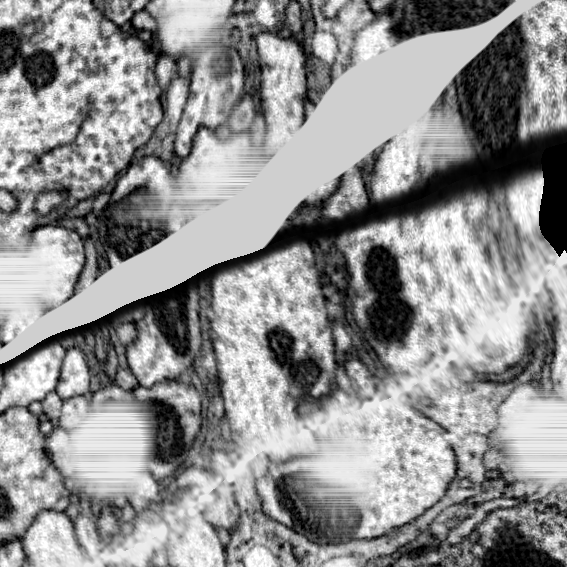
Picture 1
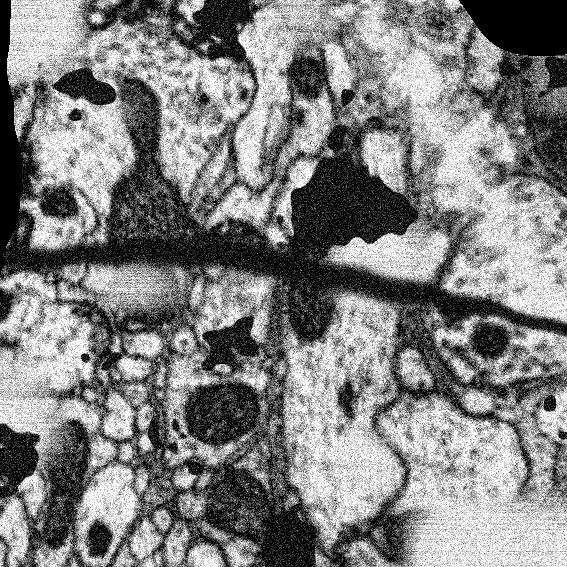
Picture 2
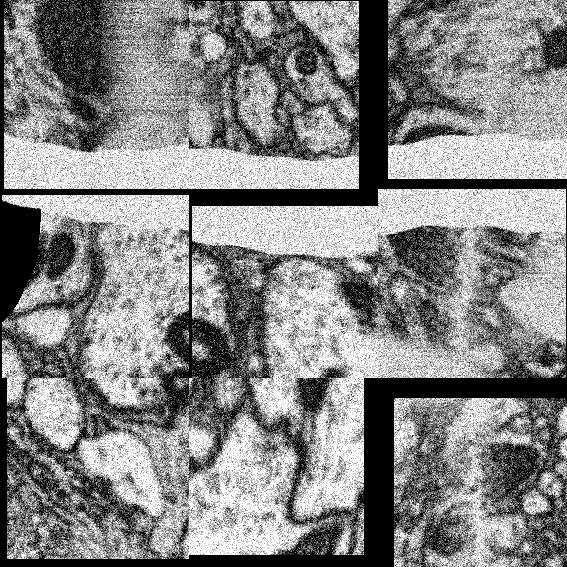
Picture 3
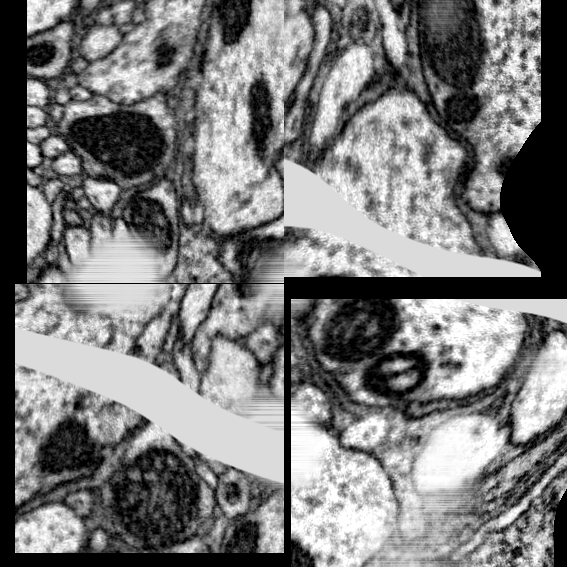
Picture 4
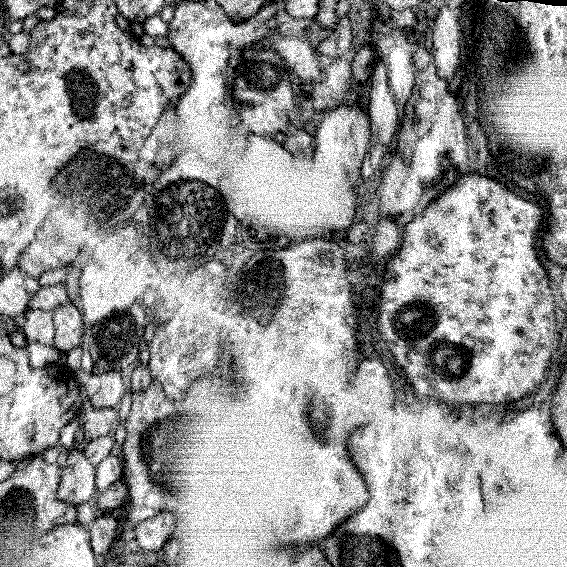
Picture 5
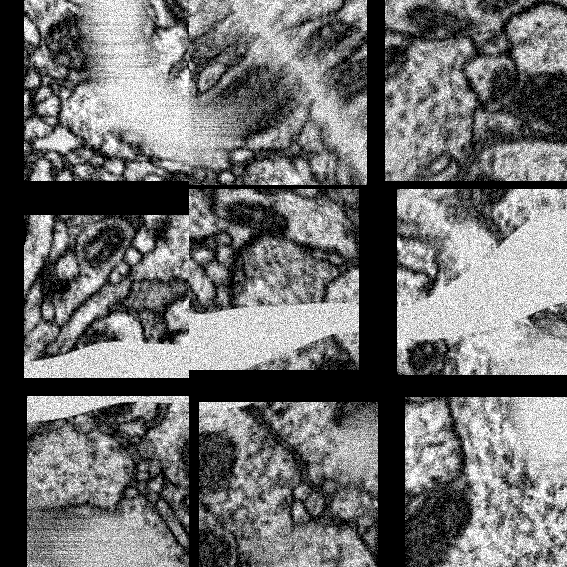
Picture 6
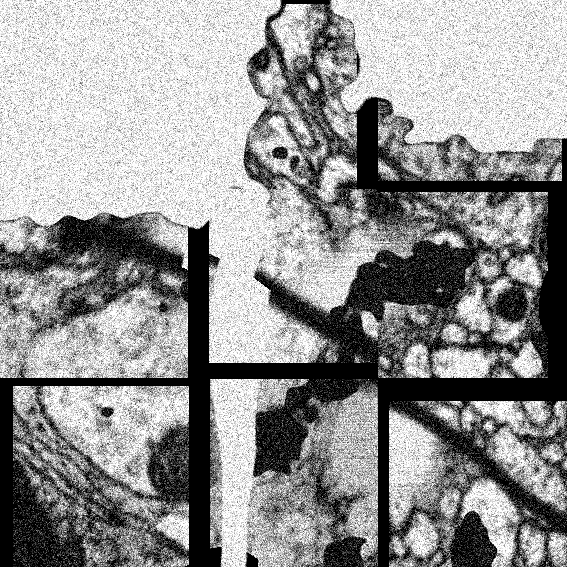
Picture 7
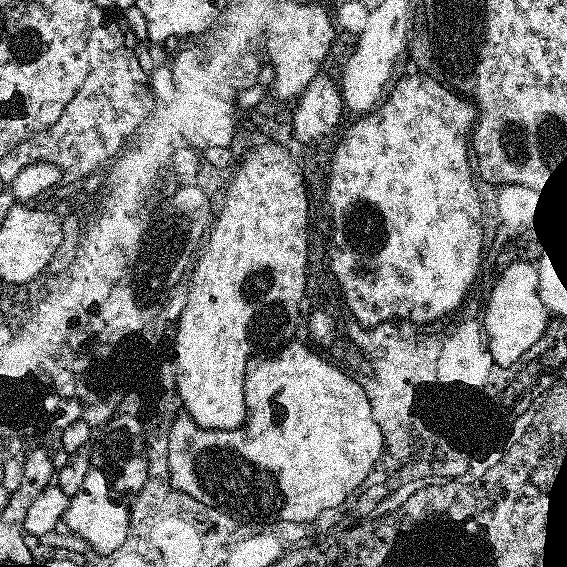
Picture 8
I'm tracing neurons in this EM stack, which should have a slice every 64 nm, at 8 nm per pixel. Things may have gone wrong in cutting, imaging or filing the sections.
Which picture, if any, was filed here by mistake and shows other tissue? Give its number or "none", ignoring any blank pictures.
6

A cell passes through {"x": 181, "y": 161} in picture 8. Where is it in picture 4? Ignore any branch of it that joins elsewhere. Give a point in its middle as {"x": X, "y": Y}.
{"x": 207, "y": 500}

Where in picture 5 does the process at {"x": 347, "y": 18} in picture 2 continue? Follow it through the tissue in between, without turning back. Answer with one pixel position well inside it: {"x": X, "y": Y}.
{"x": 302, "y": 3}

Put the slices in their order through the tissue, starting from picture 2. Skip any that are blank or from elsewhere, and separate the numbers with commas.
2, 5, 4, 3, 7, 1, 8

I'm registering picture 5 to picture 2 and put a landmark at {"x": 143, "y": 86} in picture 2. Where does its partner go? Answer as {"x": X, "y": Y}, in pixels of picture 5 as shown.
{"x": 86, "y": 76}

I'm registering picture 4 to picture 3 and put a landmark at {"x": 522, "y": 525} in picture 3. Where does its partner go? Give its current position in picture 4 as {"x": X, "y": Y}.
{"x": 86, "y": 183}

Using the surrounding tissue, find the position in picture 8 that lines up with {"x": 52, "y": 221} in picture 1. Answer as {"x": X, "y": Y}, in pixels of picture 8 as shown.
{"x": 32, "y": 206}

